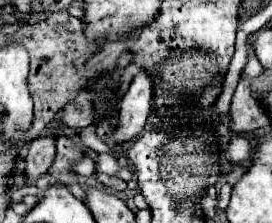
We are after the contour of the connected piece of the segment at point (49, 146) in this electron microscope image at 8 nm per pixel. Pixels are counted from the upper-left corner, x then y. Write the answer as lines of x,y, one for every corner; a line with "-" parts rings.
39,137
31,141
27,157
25,157
25,177
27,181
37,181
39,175
47,173
55,159
55,139
53,137

